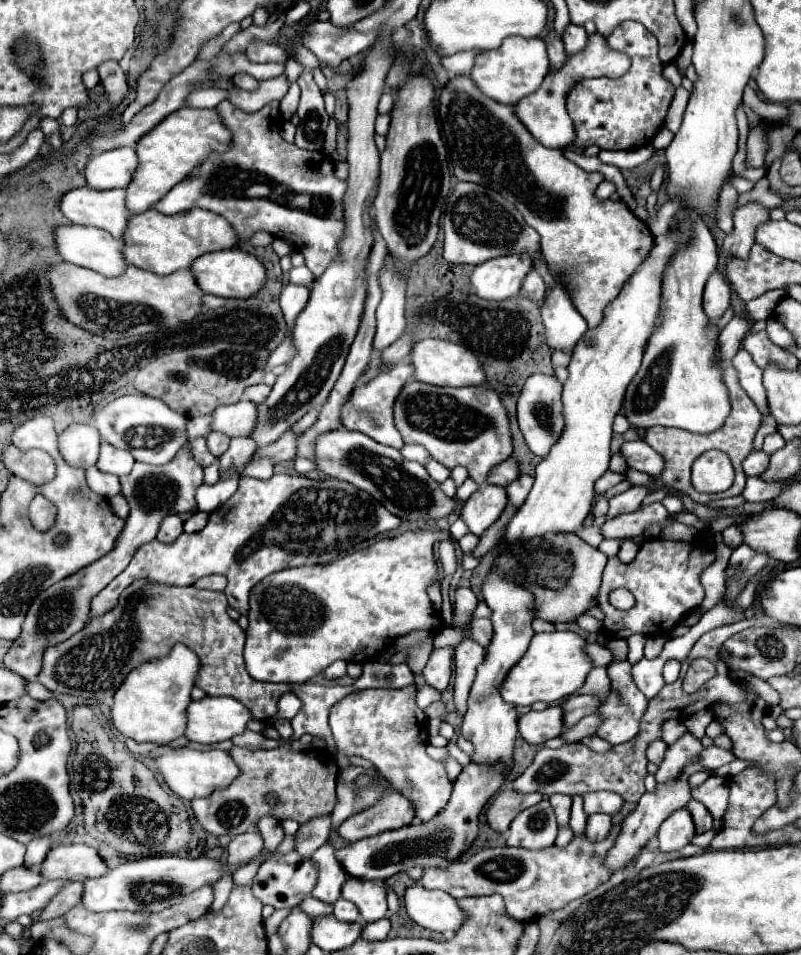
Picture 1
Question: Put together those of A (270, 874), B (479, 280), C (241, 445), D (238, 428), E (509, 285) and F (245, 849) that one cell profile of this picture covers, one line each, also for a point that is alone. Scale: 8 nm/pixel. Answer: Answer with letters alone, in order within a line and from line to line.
A
B E
C
D
F

